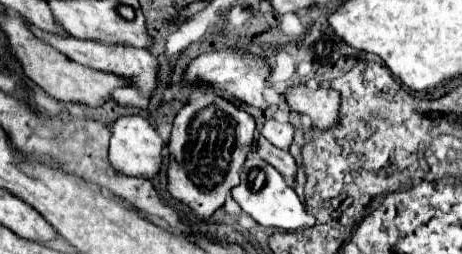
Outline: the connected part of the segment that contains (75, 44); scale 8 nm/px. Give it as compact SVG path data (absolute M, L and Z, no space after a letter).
M26 20L26 26L30 30L34 30L34 36L38 36L40 40L46 40L52 48L58 48L62 54L70 56L72 60L76 60L84 66L104 70L104 72L114 72L114 74L124 76L124 78L132 78L134 80L132 84L144 88L146 94L152 94L152 90L156 88L158 62L144 48L130 48L130 46L124 46L124 44L102 44L102 42L96 42L96 40L78 40L74 36L60 36L60 34L54 34L54 32L48 34L48 32L42 32L42 28L34 28L32 24L28 24L28 20Z

